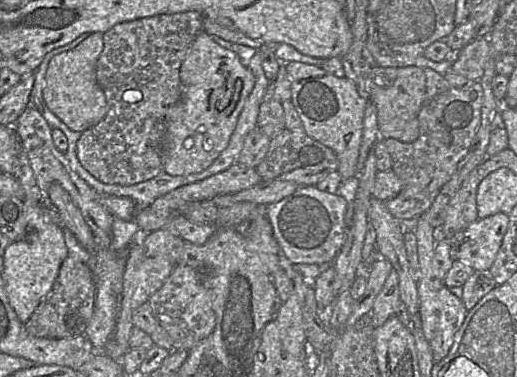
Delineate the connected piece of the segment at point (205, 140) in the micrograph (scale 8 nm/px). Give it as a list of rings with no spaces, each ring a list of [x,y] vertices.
[[[201,31],[181,64],[180,81],[181,98],[166,113],[166,132],[161,147],[163,172],[171,176],[200,173],[226,149],[256,79],[249,68],[241,63],[236,53],[220,46],[210,35]]]

